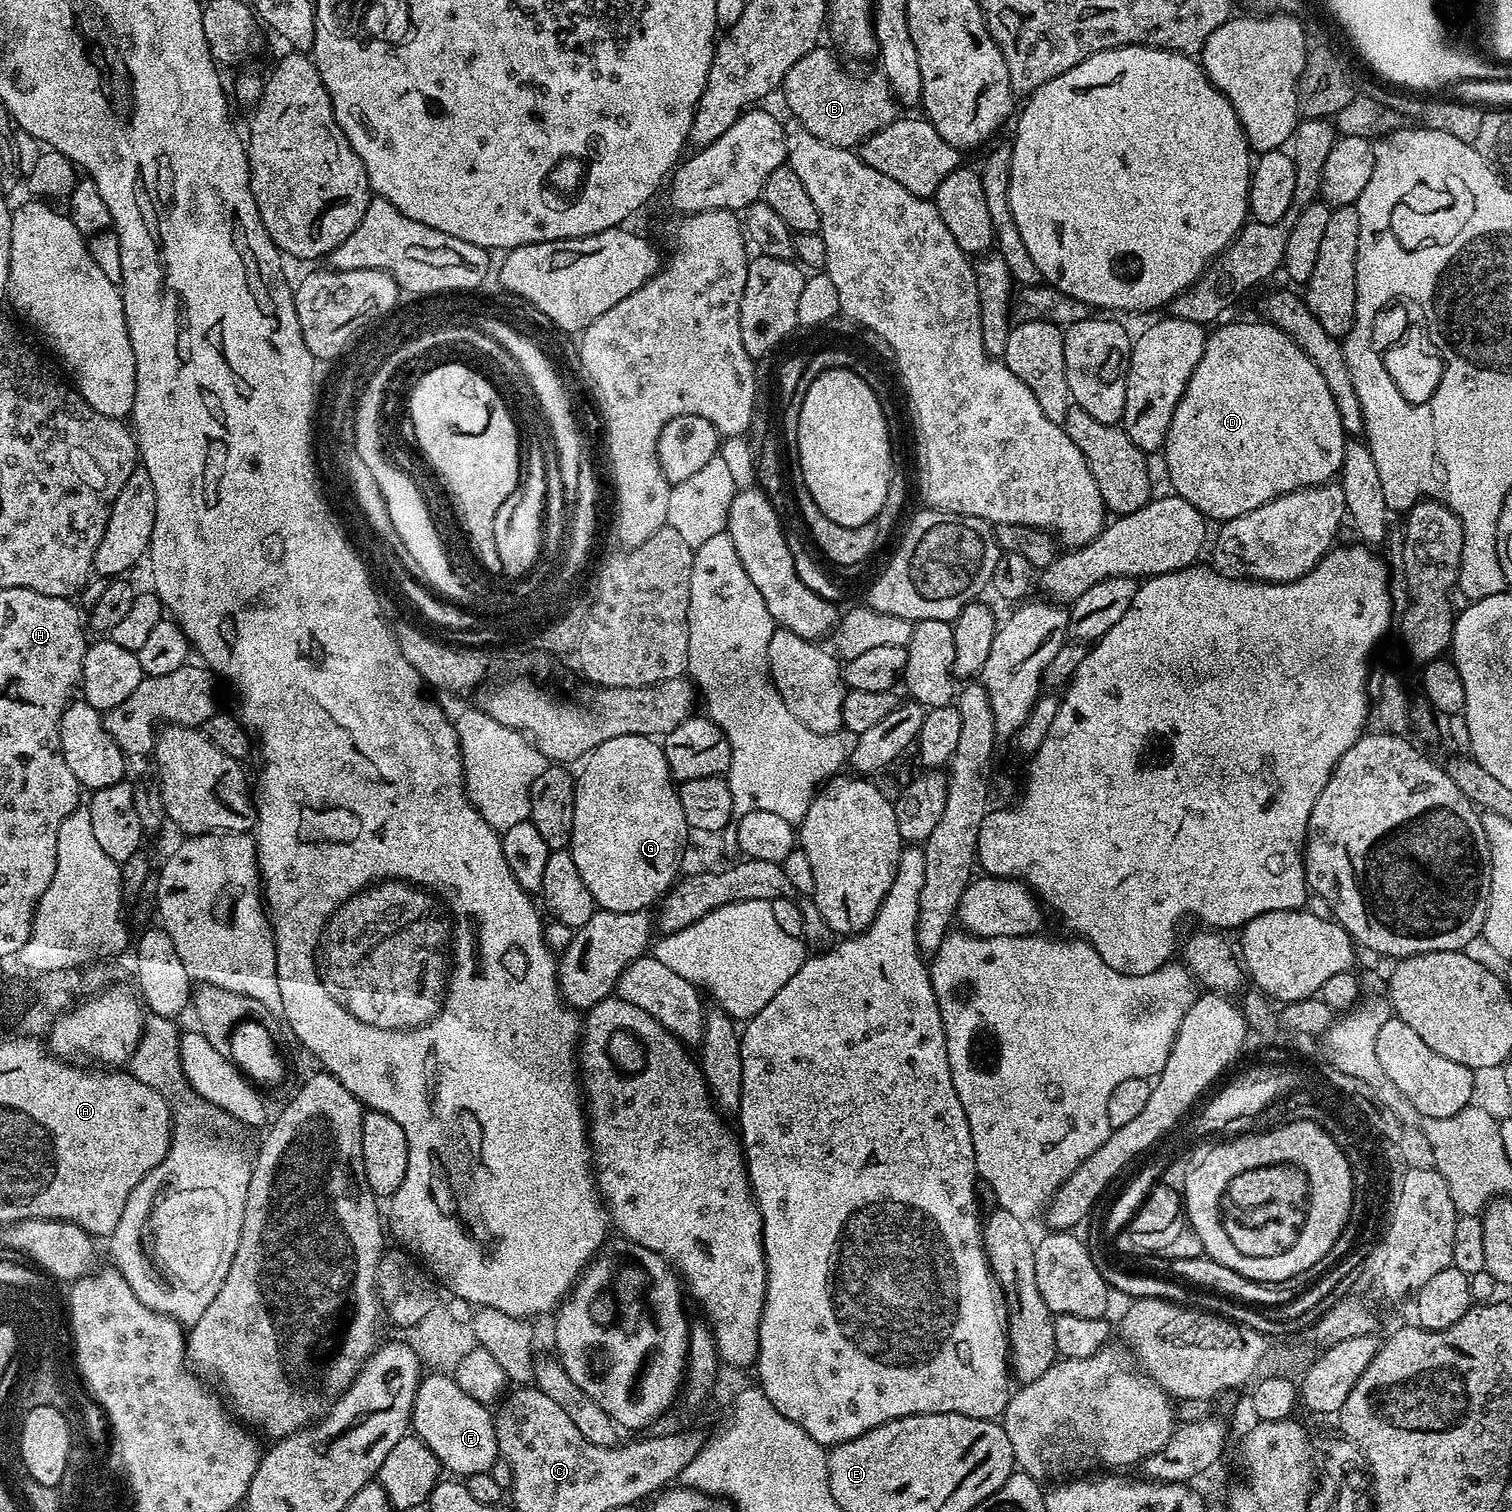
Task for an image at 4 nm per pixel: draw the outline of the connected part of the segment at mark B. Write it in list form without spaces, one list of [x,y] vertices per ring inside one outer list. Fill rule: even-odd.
[[[817,46],[790,66],[782,85],[784,100],[803,131],[830,146],[855,149],[897,119],[896,98],[883,72],[873,70],[869,76],[859,76],[840,65],[841,57],[831,47],[824,47]]]

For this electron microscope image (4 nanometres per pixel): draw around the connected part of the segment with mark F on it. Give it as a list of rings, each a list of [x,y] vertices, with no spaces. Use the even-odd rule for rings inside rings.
[[[433,1371],[433,1376],[421,1379],[414,1406],[412,1407],[411,1431],[438,1458],[441,1469],[456,1478],[470,1474],[491,1472],[500,1451],[494,1434],[494,1416],[489,1405],[476,1401],[470,1394],[457,1387],[451,1375],[443,1376],[443,1371]]]

